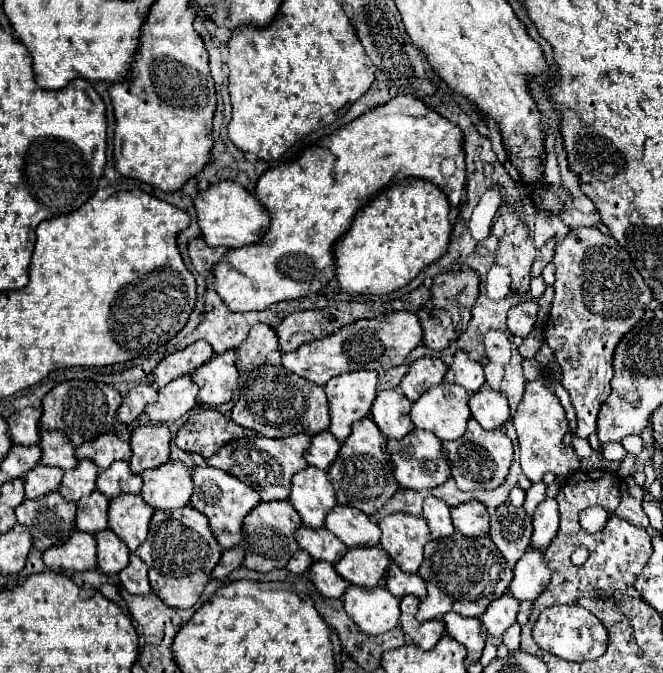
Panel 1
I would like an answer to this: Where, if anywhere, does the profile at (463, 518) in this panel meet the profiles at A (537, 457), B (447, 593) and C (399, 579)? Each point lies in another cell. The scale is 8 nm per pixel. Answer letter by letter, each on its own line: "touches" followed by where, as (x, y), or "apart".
A: apart
B: touches (471, 536)
C: apart

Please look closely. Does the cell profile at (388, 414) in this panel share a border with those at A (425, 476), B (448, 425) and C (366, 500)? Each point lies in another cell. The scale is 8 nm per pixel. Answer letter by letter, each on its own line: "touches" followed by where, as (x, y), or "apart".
A: touches (402, 436)
B: touches (410, 416)
C: touches (378, 427)

